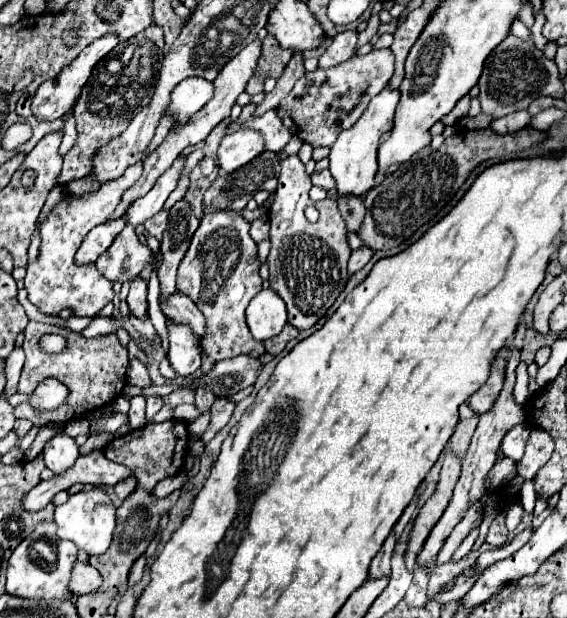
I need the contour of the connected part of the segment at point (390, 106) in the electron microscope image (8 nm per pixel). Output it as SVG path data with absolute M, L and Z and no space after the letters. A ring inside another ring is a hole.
M386 87L376 97L372 97L368 109L350 129L340 131L336 143L330 149L330 171L332 171L332 177L336 179L336 189L340 195L354 193L354 195L362 197L364 193L368 193L372 189L374 173L378 169L378 163L376 163L378 141L380 141L382 133L392 131L394 113L396 113L398 103L400 103L400 91Z

